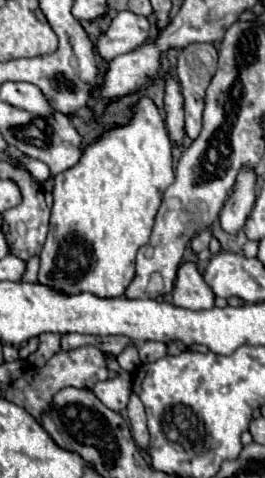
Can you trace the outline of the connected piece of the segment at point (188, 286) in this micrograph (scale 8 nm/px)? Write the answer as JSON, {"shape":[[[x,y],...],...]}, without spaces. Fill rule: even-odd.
{"shape":[[[182,262],[178,266],[172,298],[176,306],[188,310],[214,308],[214,292],[206,284],[196,262]]]}

